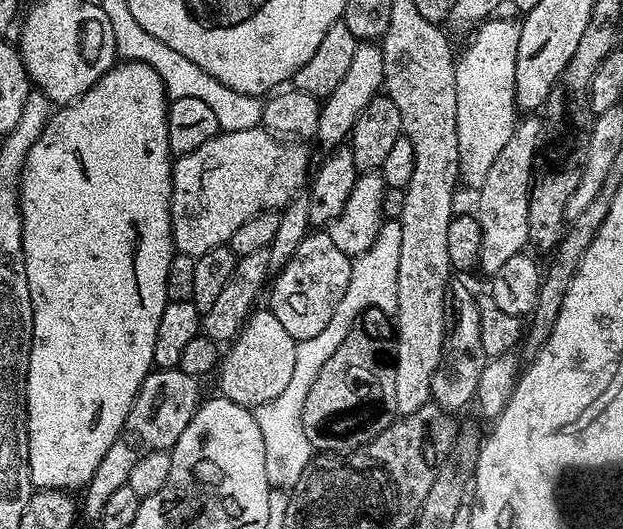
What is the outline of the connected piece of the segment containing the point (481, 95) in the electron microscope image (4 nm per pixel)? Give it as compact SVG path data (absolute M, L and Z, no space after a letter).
M493 16L476 27L477 35L465 50L465 55L456 59L455 80L457 81L457 135L461 153L460 181L473 188L480 188L494 164L496 156L503 150L507 140L519 121L519 111L515 100L515 64L519 52L520 25L509 18Z

